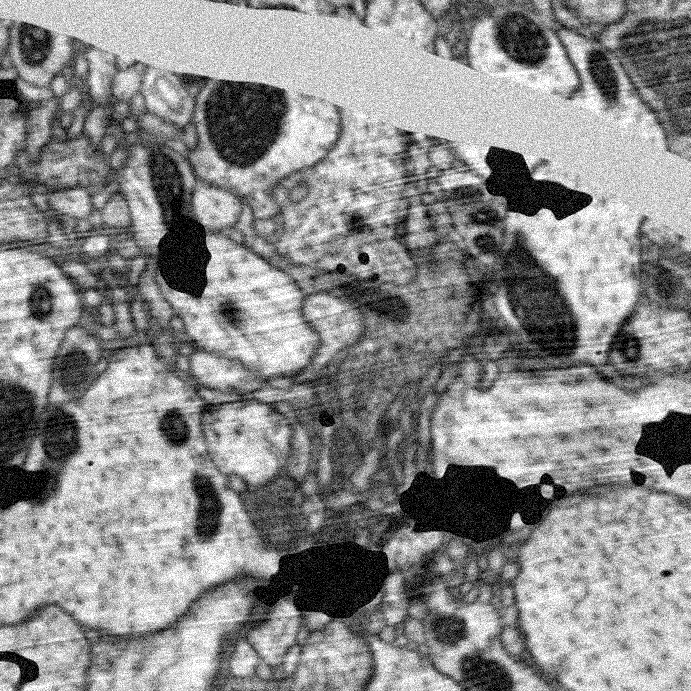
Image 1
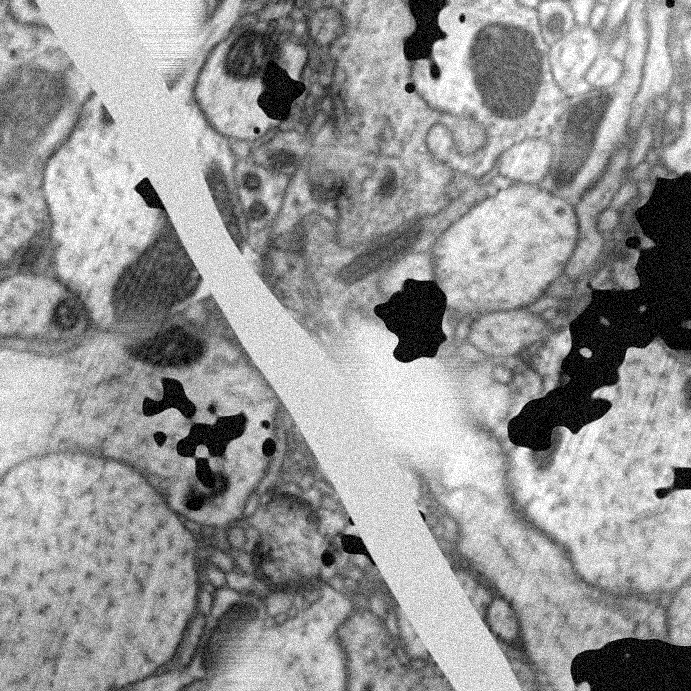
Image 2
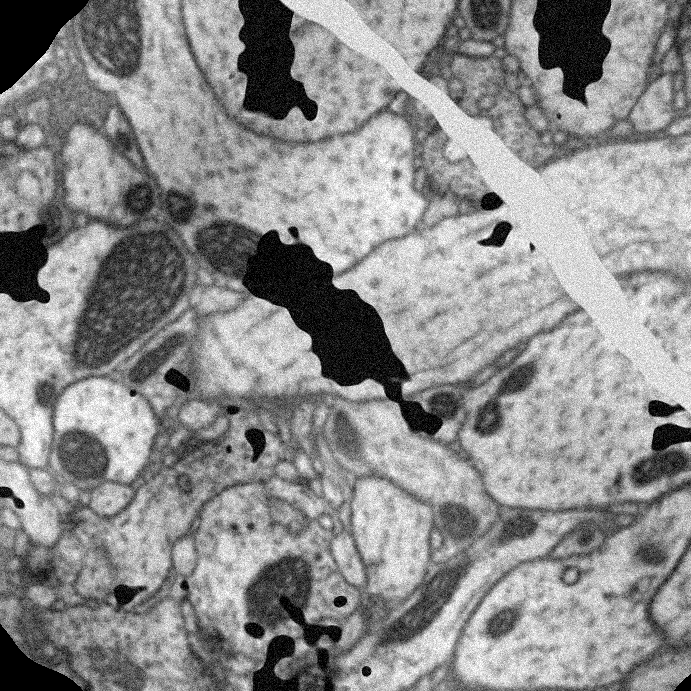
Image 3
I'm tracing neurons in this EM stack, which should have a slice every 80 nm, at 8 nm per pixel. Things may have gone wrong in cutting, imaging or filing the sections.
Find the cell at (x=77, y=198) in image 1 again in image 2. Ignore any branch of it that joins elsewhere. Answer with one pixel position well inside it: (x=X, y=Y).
(x=688, y=157)

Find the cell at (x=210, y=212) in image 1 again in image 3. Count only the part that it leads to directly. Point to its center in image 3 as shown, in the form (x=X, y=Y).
(x=349, y=562)

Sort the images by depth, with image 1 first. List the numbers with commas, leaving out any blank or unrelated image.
1, 2, 3

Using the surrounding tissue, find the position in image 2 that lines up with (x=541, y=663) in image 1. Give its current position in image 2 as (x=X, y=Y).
(x=173, y=647)

